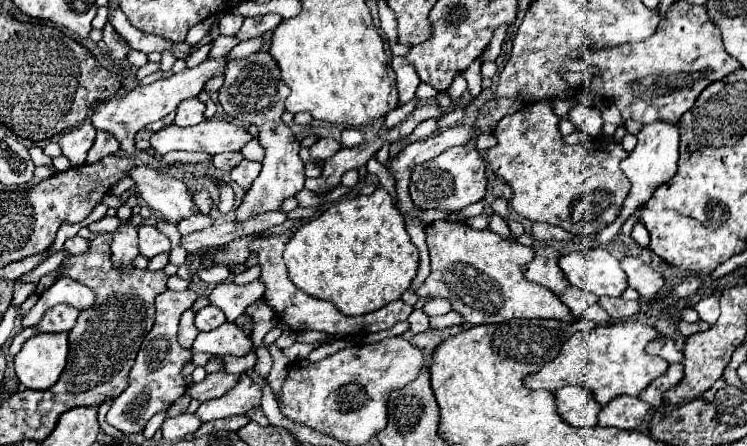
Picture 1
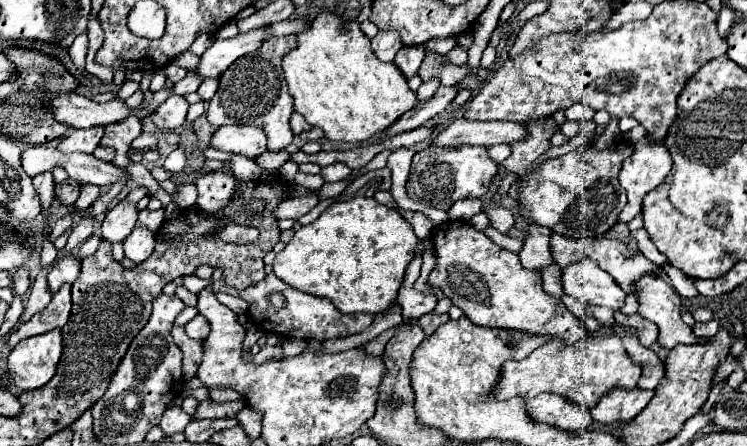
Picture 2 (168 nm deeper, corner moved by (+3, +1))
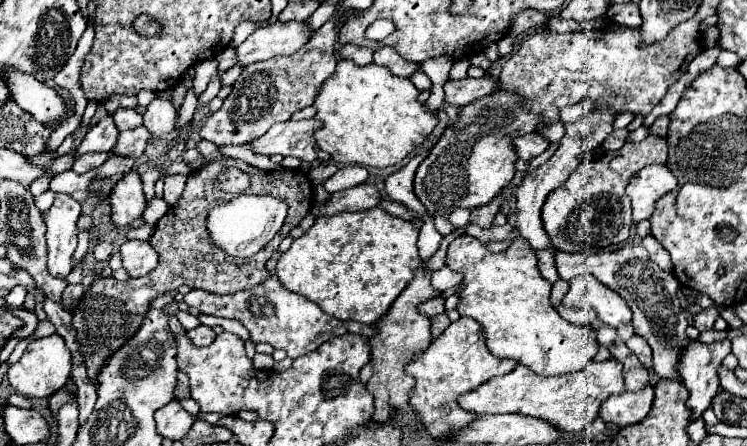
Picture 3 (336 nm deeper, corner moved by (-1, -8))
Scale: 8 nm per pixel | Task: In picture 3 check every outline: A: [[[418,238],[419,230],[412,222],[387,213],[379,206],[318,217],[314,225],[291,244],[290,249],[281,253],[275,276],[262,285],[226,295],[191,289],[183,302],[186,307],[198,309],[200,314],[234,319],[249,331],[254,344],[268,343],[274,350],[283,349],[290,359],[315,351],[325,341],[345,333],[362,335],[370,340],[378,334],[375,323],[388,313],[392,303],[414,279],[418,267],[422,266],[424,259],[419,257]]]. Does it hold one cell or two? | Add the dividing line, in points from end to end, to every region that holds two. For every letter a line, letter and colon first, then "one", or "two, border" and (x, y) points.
A: two, border (276, 275), (289, 290), (311, 300), (327, 314), (341, 320), (353, 319), (374, 324)

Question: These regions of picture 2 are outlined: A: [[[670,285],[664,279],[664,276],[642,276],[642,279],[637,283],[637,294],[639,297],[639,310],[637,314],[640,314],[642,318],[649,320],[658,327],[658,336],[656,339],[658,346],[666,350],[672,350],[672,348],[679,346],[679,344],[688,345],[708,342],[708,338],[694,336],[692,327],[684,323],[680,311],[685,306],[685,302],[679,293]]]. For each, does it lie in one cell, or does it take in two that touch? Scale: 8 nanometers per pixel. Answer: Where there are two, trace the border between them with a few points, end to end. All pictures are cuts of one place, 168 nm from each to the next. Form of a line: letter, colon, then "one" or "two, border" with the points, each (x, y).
A: one

